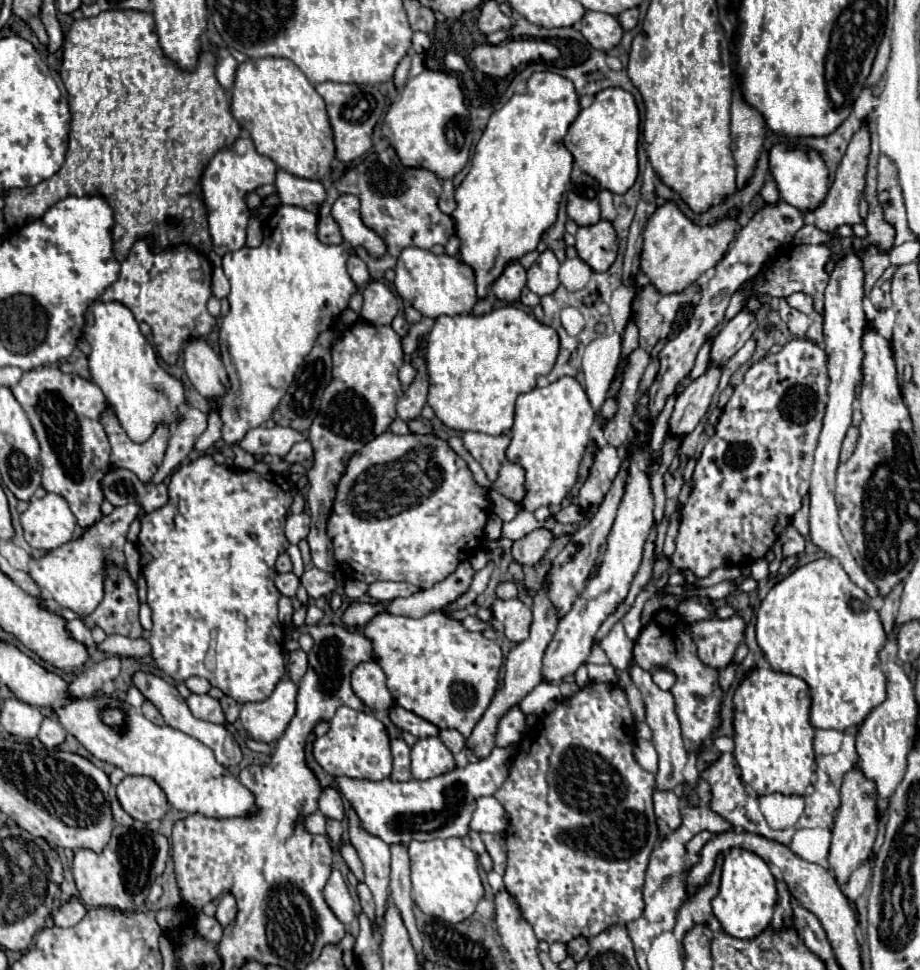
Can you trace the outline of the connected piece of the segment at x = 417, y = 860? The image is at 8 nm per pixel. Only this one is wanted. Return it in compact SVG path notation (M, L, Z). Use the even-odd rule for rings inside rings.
M458 837L410 843L412 899L420 911L446 923L462 923L472 917L476 905L484 899L484 887L478 875L478 855L466 849Z

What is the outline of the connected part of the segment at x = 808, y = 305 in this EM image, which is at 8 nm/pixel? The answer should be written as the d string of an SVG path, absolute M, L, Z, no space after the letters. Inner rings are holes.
M794 293L794 295L790 295L786 301L788 301L790 307L794 307L794 309L806 313L806 315L810 315L810 313L814 311L814 307L812 307L812 299L810 299L808 295L804 295L804 293Z

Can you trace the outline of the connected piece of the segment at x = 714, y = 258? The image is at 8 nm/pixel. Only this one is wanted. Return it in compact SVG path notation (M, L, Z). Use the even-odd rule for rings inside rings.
M674 201L660 205L646 223L644 245L640 255L642 271L652 279L660 293L680 293L690 287L704 271L716 267L716 263L726 255L738 227L738 211L728 211L726 217L712 225L696 225L690 221Z

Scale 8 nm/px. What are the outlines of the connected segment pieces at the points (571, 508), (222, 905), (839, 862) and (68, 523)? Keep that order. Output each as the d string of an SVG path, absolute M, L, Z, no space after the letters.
M570 504L554 515L554 519L563 524L573 524L580 519L580 508L575 504Z
M227 893L222 901L218 903L216 919L222 925L228 925L228 923L232 923L232 919L236 919L236 899L231 893Z
M850 771L844 777L842 783L842 805L836 813L834 827L832 827L832 845L828 853L828 869L834 873L834 879L840 885L846 885L850 875L866 861L872 853L872 845L878 833L878 821L876 821L876 805L874 805L874 783L868 781L860 771Z
M48 493L44 499L32 499L30 501L30 507L20 515L20 523L24 529L24 539L30 547L52 551L52 549L58 549L72 539L72 533L76 527L76 517L72 515L64 497Z

